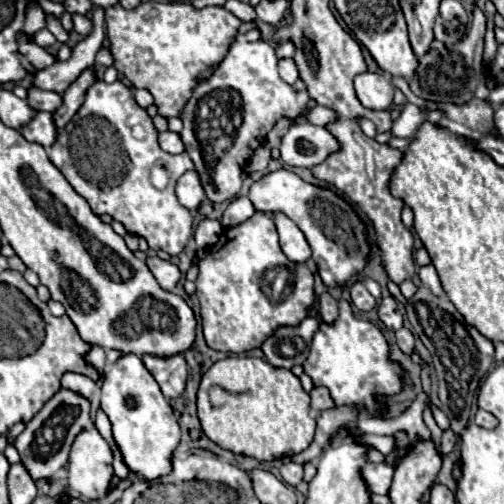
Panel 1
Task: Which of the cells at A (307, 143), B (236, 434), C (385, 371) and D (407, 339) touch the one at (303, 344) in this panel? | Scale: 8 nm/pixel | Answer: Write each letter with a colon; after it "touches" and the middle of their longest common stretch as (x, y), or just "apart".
A: apart
B: touches (277, 365)
C: touches (311, 340)
D: apart

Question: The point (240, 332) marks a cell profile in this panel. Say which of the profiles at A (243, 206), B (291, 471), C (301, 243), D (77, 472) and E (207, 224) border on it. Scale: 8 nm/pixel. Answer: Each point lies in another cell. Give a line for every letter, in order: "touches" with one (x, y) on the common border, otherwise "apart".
A: touches (241, 221)
B: apart
C: touches (280, 245)
D: apart
E: touches (217, 241)

